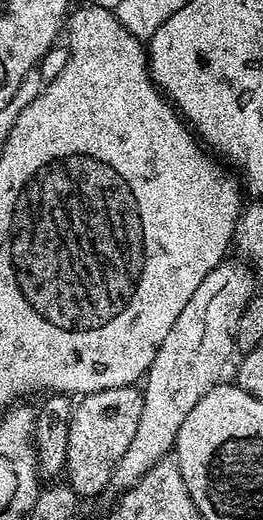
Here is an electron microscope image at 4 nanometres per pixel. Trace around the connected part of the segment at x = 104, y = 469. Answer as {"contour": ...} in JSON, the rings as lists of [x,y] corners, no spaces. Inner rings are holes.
{"contour":[[[136,386],[89,392],[87,396],[81,396],[75,401],[72,417],[68,423],[68,449],[64,466],[66,483],[75,490],[77,497],[96,496],[104,487],[107,489],[111,485],[114,466],[122,462],[130,441],[134,439],[134,434],[138,431],[138,418],[142,418],[143,401],[141,389]]]}

